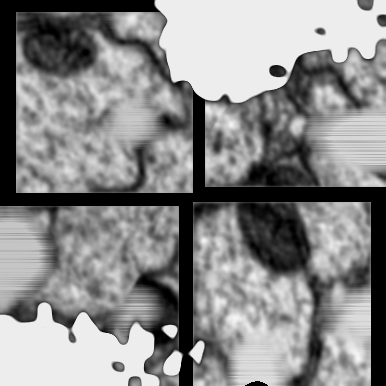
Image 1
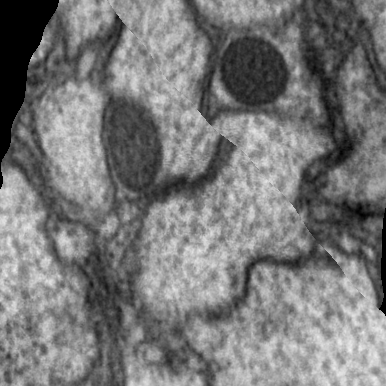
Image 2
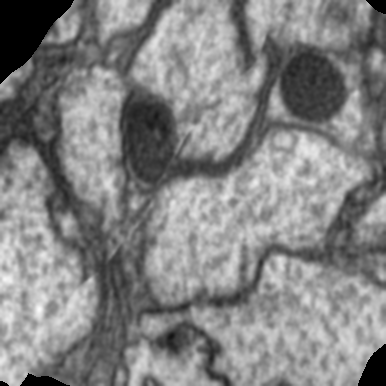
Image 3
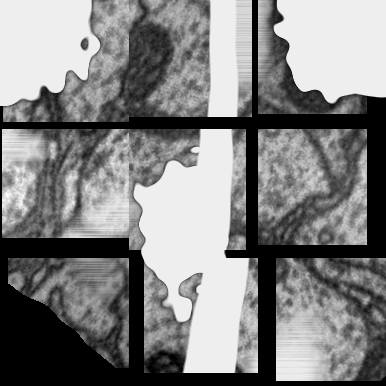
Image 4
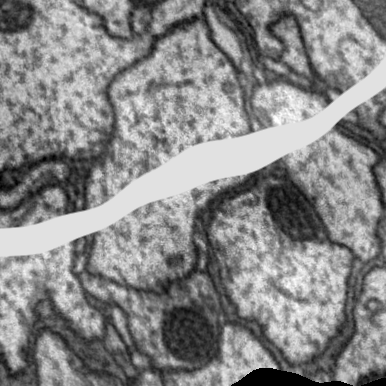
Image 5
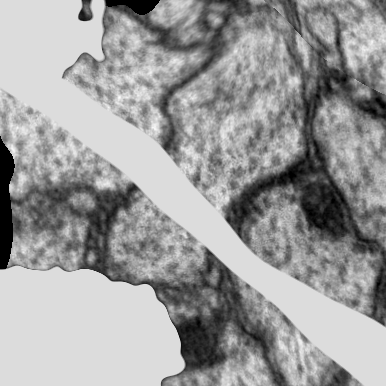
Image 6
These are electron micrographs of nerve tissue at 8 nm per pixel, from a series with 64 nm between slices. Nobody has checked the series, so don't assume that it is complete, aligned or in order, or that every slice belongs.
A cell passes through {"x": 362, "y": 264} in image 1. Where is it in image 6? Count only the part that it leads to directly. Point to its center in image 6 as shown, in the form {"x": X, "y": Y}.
{"x": 378, "y": 179}

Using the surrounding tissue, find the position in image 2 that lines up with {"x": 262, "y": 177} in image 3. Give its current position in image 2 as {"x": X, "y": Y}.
{"x": 238, "y": 193}

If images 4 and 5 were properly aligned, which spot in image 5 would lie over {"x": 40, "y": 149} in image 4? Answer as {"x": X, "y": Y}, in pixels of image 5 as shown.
{"x": 272, "y": 52}

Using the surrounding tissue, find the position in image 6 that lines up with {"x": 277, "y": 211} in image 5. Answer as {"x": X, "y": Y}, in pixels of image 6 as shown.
{"x": 311, "y": 209}

